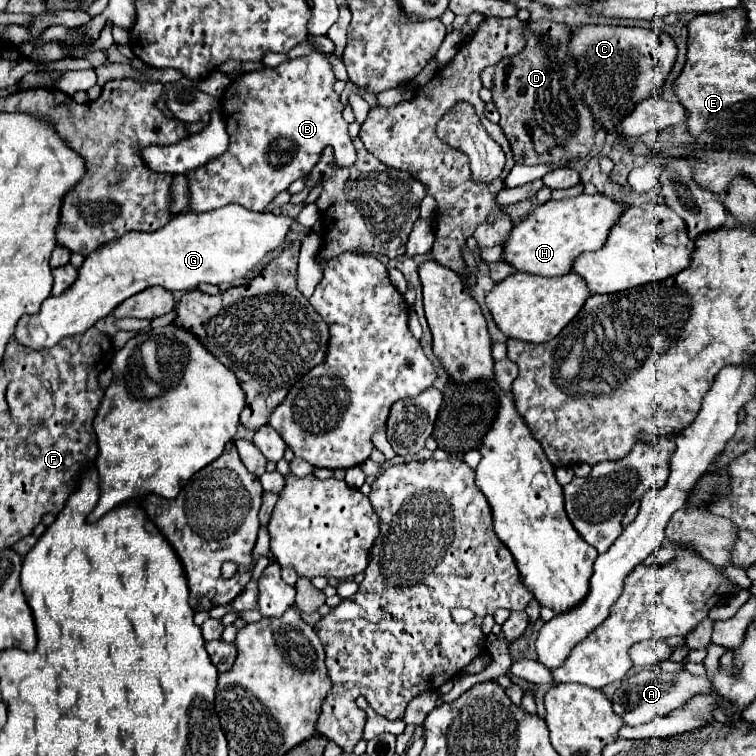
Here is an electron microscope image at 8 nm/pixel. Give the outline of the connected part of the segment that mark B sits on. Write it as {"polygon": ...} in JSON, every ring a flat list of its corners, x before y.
{"polygon":[[312,52,308,56,286,60,276,68,260,68,240,74,220,96,230,146,220,158,212,158,212,162,206,162,188,174,190,210,206,212,226,204,240,204,248,210,262,212,282,190,286,190,294,180,304,178,316,166,326,146,334,148,338,168,352,166,356,162,356,150,348,136,348,124,342,118,344,102,334,92,334,82,334,70,324,52]]}

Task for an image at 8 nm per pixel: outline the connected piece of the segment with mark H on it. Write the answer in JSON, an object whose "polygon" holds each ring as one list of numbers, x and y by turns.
{"polygon":[[580,194,576,198,550,200,536,206,532,214,522,218,510,230,504,242,502,260,514,266,518,272,536,276,564,276,572,270,572,262,578,254,604,246,610,228,616,224,622,212,622,204,604,194]]}

